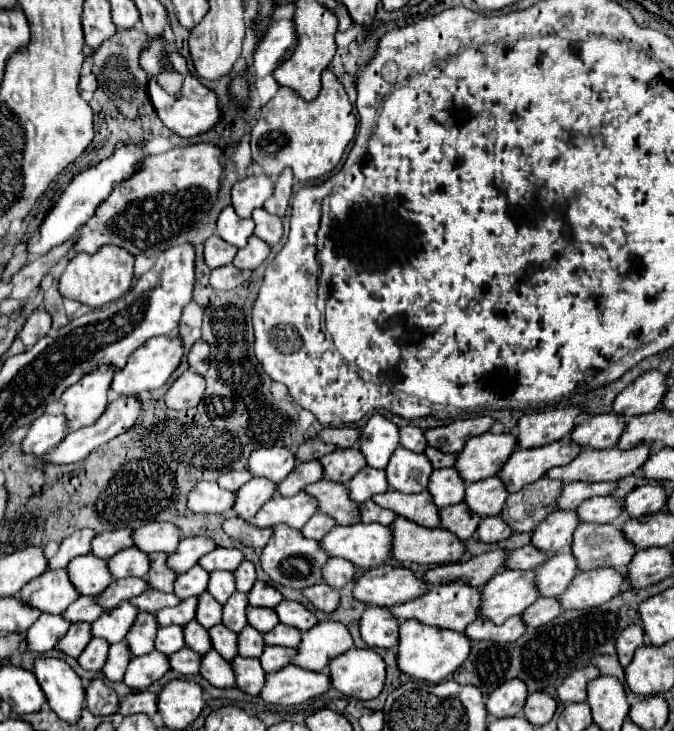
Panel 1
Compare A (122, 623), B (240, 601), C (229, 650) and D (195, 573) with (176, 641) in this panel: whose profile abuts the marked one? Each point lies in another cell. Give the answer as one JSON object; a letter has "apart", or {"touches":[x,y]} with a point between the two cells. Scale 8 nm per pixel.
{"A":"apart","B":"apart","C":"apart","D":"apart"}

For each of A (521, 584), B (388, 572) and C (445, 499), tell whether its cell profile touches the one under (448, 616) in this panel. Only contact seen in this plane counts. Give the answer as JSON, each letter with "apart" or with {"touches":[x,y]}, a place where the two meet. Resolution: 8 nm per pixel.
{"A":{"touches":[480,603]},"B":{"touches":[412,599]},"C":"apart"}

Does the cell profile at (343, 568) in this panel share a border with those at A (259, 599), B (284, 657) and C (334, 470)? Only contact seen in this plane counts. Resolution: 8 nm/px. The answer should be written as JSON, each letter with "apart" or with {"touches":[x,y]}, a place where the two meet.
{"A":"apart","B":"apart","C":"apart"}

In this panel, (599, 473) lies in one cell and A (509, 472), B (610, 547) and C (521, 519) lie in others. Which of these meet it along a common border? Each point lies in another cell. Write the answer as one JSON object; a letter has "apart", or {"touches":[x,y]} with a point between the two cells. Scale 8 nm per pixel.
{"A":{"touches":[563,464]},"B":"apart","C":{"touches":[555,478]}}

